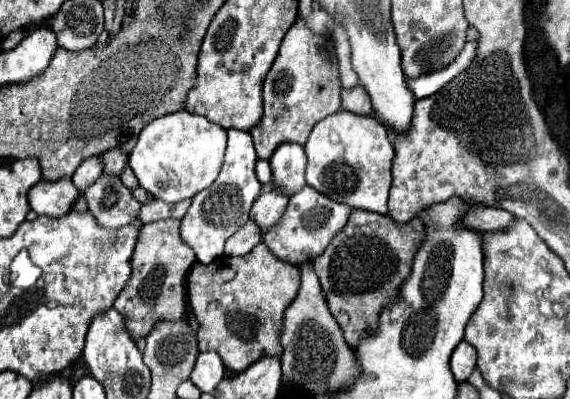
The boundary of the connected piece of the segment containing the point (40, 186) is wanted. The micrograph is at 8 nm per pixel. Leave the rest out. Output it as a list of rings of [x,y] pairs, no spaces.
[[[62,177],[58,181],[42,179],[30,189],[28,201],[38,215],[60,217],[72,209],[78,195],[80,189],[76,189],[70,177]]]

